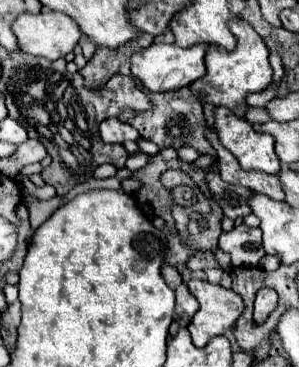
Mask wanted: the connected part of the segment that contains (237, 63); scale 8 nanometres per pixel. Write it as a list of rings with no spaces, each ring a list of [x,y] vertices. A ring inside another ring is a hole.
[[[240,17],[230,19],[230,31],[236,35],[236,49],[226,51],[218,45],[210,45],[206,51],[206,75],[190,85],[190,89],[202,91],[202,103],[212,103],[214,107],[224,105],[230,111],[234,111],[238,117],[244,117],[246,113],[246,101],[244,97],[248,93],[264,91],[272,79],[272,67],[268,63],[268,47],[262,41],[262,37],[252,29],[252,25]]]

